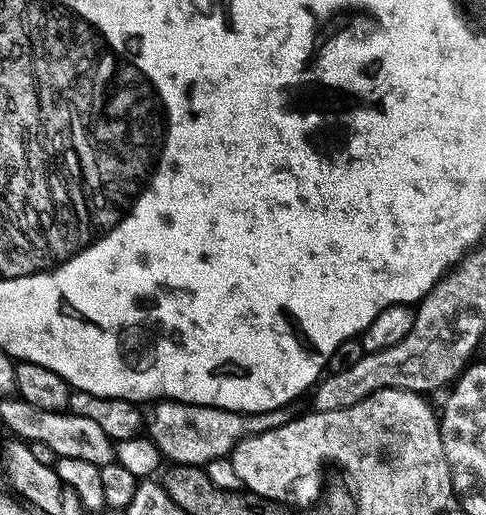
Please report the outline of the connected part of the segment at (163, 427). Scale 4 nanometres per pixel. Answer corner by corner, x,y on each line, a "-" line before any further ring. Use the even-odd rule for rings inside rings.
302,399
292,400
270,412
251,412
242,414
212,408
180,404
177,400
163,400
152,405
153,417
147,420
147,435
159,446
166,461
173,464
196,464
206,466
213,459
228,457
238,441
247,436
261,434
275,426
285,426
304,413

